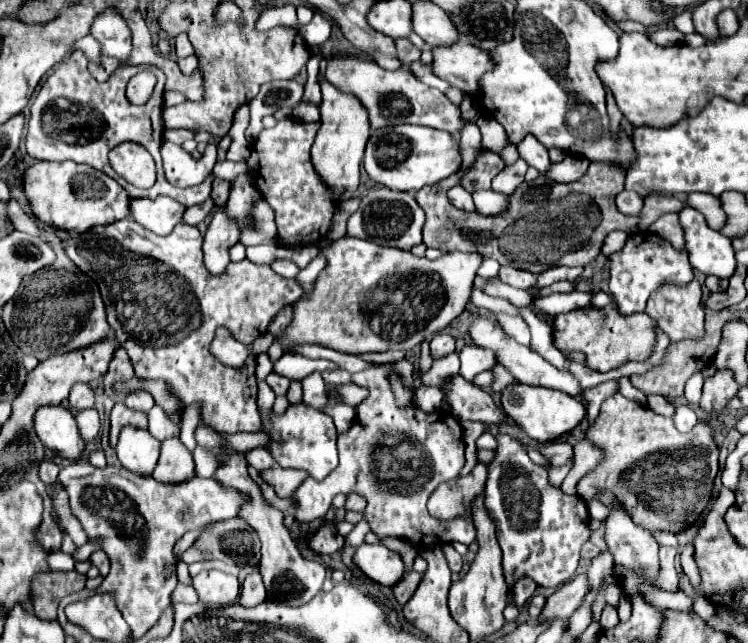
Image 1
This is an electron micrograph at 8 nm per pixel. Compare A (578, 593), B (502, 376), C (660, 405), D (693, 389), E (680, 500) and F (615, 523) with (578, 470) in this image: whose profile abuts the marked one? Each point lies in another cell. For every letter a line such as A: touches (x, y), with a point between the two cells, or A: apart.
A: apart
B: apart
C: apart
D: apart
E: touches (597, 466)
F: apart

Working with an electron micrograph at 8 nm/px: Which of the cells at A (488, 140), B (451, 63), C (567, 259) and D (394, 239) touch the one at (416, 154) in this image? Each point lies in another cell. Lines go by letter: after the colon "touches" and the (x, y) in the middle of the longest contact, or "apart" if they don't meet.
A: apart
B: apart
C: touches (447, 176)
D: touches (398, 190)

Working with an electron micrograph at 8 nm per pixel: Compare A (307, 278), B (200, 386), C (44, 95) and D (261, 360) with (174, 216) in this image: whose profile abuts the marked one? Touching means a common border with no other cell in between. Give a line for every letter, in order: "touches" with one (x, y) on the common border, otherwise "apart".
A: apart
B: touches (152, 231)
C: touches (160, 195)
D: apart

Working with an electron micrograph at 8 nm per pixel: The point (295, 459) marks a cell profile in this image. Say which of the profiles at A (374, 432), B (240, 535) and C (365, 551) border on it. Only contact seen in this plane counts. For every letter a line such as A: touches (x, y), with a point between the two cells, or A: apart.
A: touches (337, 464)
B: apart
C: apart

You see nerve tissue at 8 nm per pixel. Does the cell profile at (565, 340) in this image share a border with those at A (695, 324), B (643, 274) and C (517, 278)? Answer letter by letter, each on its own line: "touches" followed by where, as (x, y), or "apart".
A: touches (650, 317)
B: touches (623, 314)
C: apart

